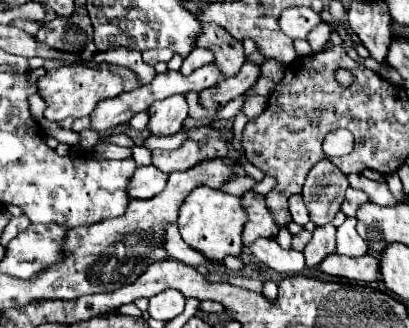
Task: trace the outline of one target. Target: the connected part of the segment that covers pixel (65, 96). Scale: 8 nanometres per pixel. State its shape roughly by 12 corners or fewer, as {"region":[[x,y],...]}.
{"region":[[64,65],[38,79],[44,117],[88,117],[140,87],[128,67]]}

